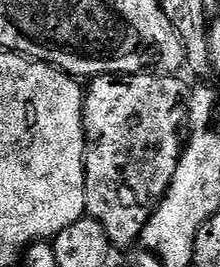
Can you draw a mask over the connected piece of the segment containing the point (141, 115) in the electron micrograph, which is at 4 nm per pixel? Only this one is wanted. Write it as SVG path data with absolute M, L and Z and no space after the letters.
M142 73L139 75L94 75L88 80L84 88L85 108L83 117L85 118L85 213L88 218L99 221L103 225L103 233L107 233L110 248L121 251L136 248L137 240L140 239L147 221L155 213L155 209L161 203L161 198L167 193L171 185L171 177L175 177L175 169L181 160L183 150L183 138L181 130L186 130L189 117L189 89L190 84L177 79L173 73Z

